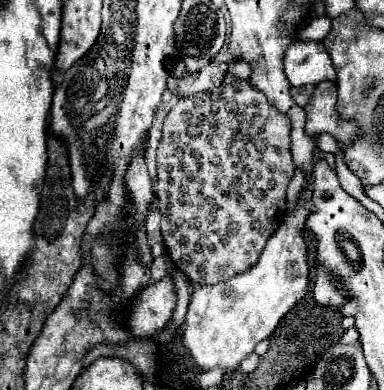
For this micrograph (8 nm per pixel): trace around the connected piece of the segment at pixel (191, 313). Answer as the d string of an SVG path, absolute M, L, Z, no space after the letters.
M304 186L294 214L290 214L276 234L272 234L260 260L248 272L214 286L198 286L194 290L182 330L182 344L188 348L200 370L212 370L216 366L224 372L236 370L260 340L272 336L280 318L306 294L308 258L302 228L308 212L314 210L310 190L312 188Z

